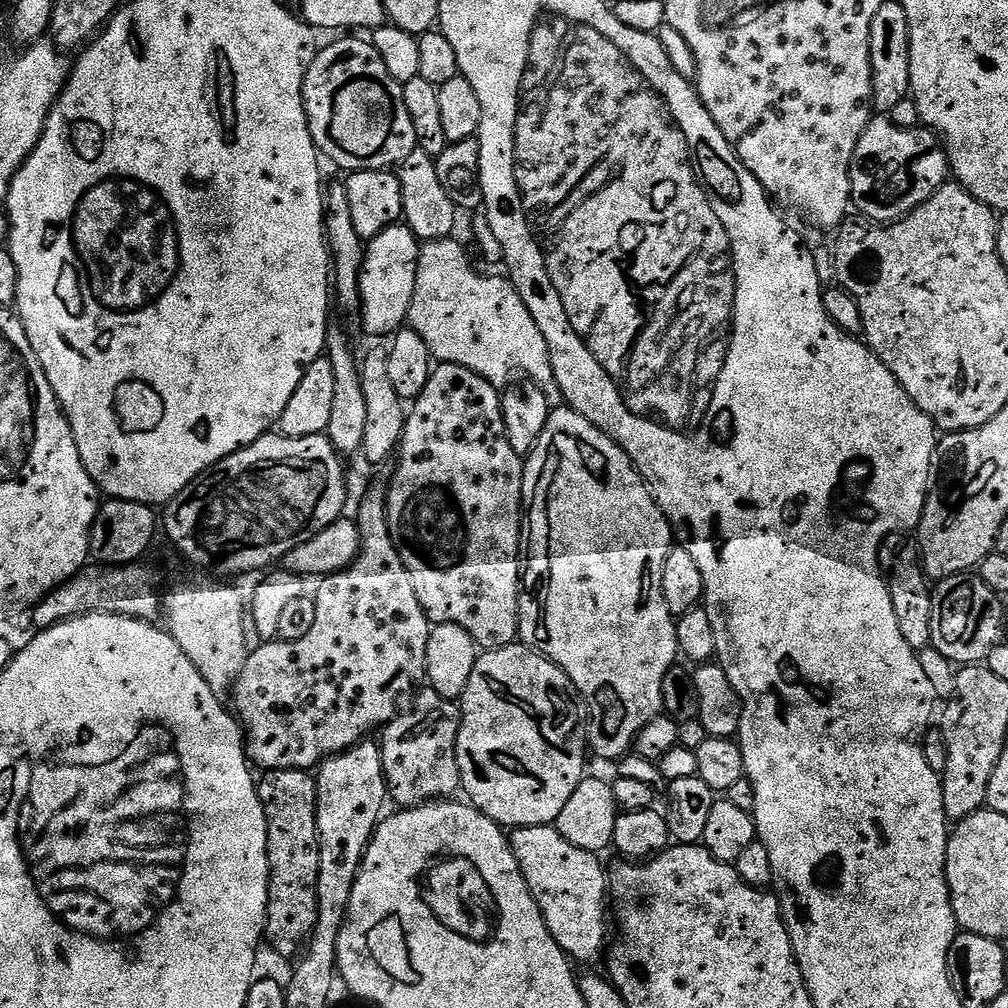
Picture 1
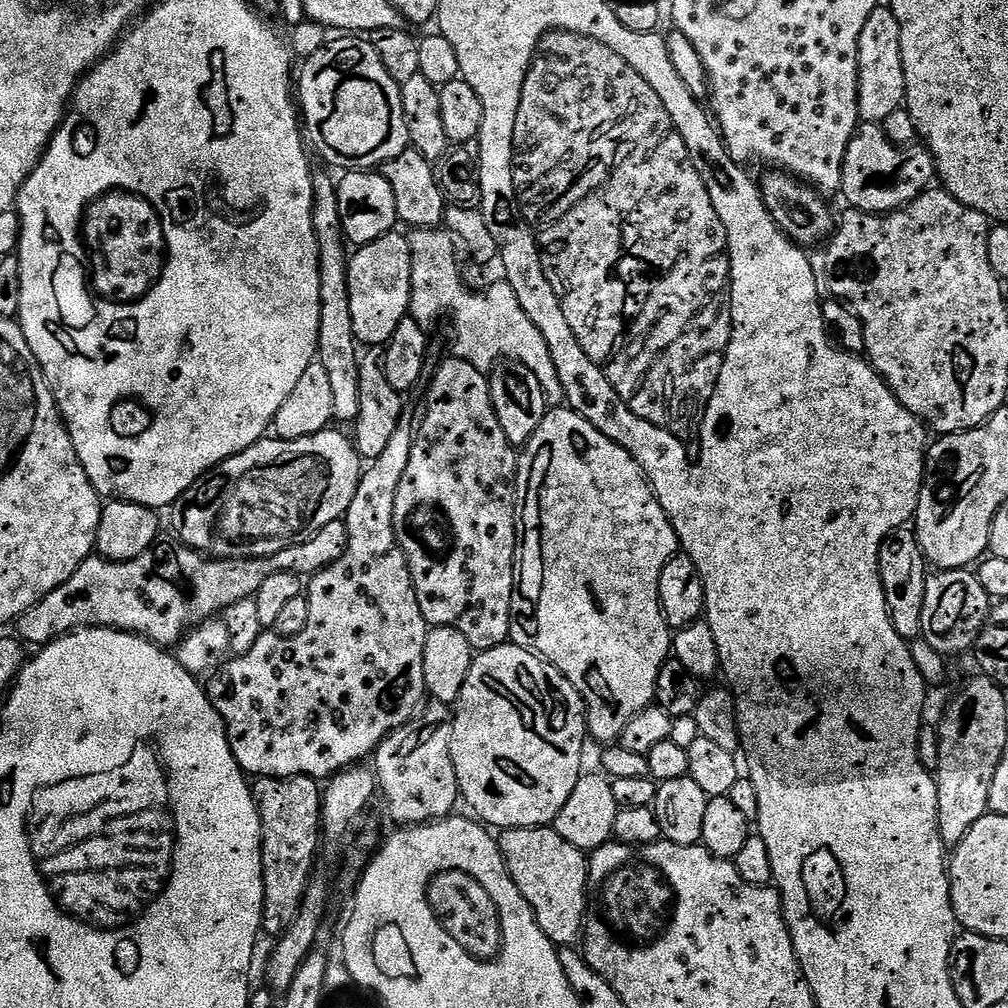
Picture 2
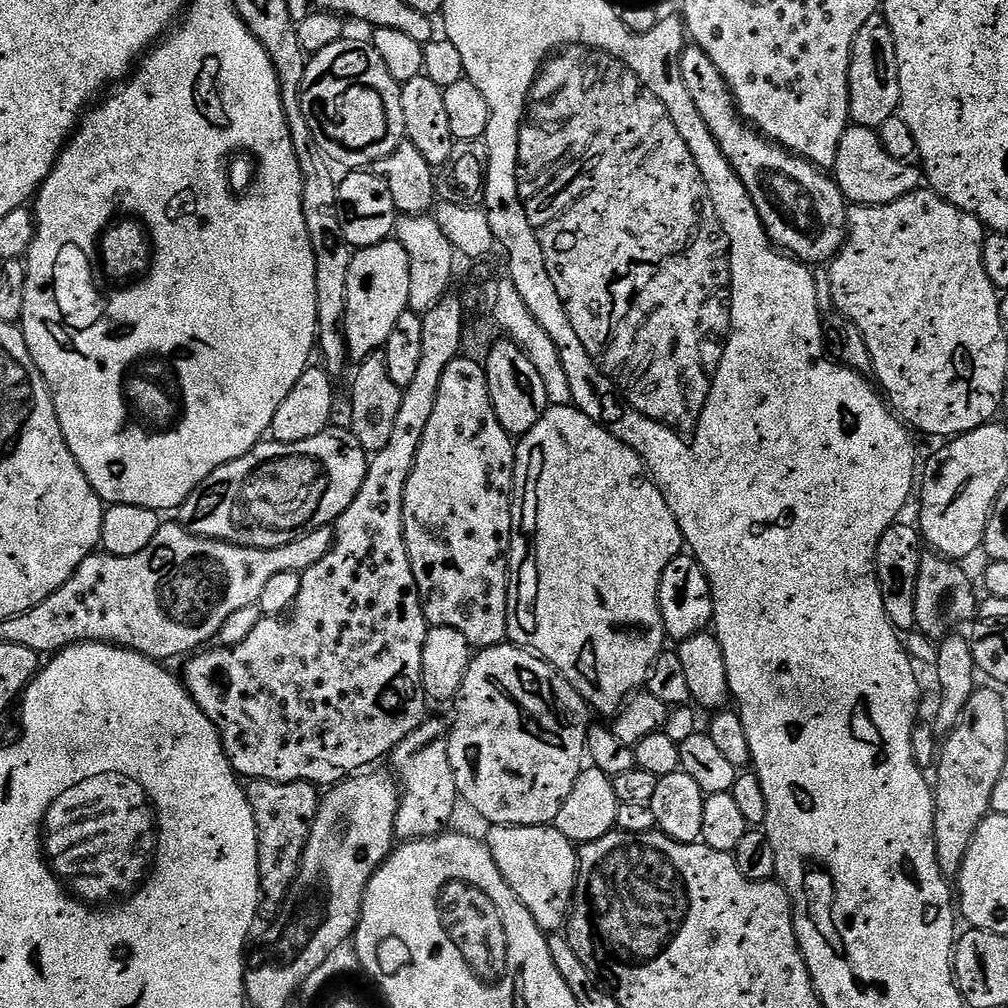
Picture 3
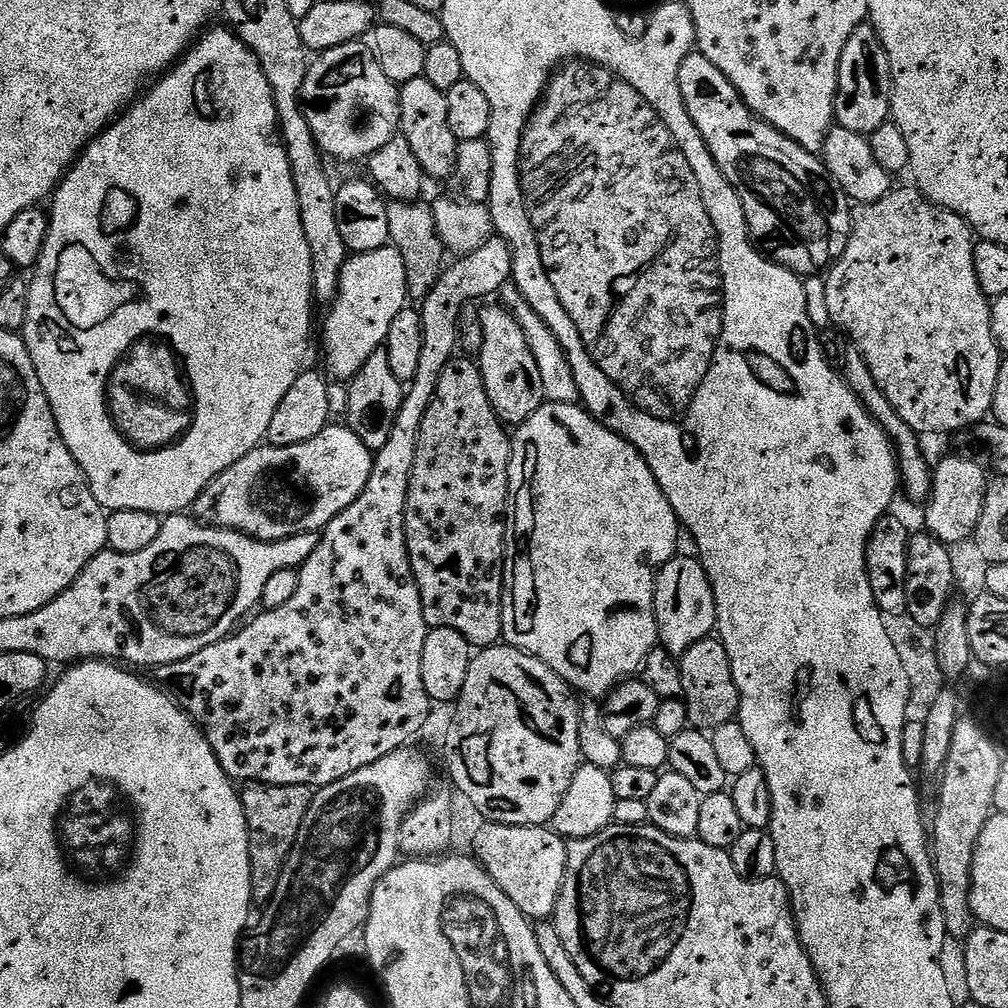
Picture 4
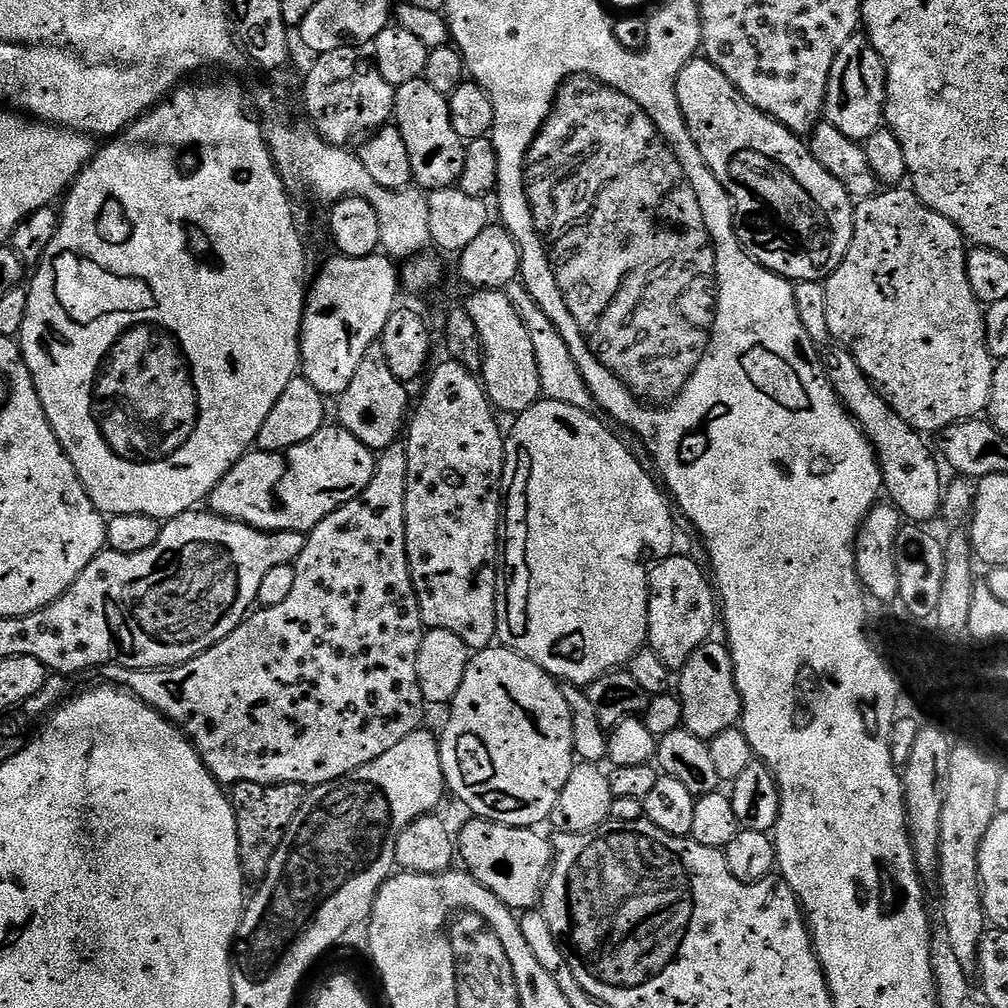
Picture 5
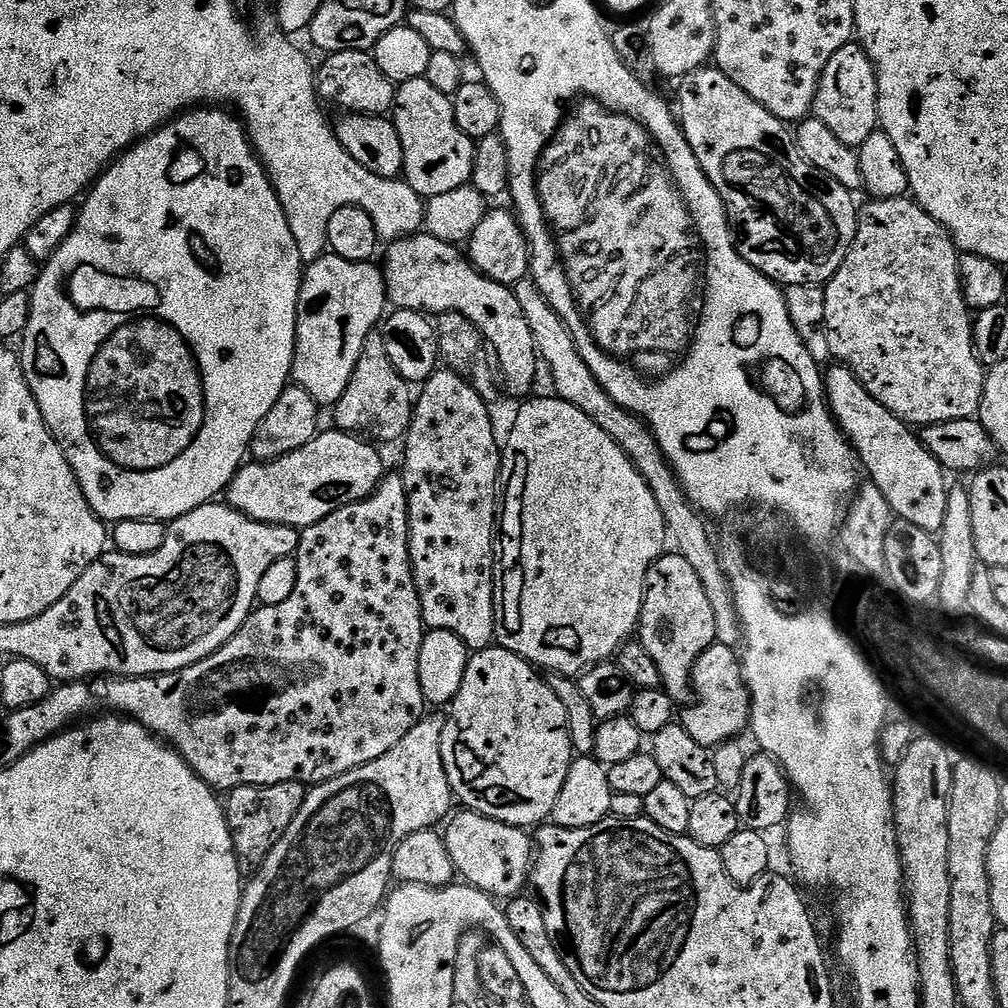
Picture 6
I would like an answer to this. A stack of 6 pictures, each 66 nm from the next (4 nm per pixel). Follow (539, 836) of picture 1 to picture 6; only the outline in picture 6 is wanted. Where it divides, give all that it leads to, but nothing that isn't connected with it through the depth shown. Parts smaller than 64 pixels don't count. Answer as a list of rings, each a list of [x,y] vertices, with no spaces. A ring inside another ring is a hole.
[[[458,812],[447,821],[448,829],[443,829],[442,832],[446,850],[450,850],[450,858],[457,873],[473,888],[482,890],[493,898],[515,898],[521,895],[530,880],[534,859],[533,837],[523,828],[491,820],[480,812]]]

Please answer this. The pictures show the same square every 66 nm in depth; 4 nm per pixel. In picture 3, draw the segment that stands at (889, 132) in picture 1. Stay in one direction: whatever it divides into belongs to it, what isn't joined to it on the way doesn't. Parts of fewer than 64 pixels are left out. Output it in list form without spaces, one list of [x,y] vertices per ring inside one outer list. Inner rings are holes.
[[[852,124],[838,142],[834,179],[849,205],[889,204],[921,187],[922,172],[915,163],[890,158],[877,129]]]

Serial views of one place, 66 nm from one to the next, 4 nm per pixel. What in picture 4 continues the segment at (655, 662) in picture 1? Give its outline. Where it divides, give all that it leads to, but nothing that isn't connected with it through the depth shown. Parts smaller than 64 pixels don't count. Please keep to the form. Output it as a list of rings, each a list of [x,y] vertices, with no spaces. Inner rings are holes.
[[[545,402],[538,410],[534,410],[534,414],[530,414],[530,418],[526,418],[524,424],[519,425],[515,429],[514,435],[511,437],[512,457],[510,458],[510,474],[508,475],[508,494],[510,497],[510,535],[506,540],[506,551],[504,553],[504,601],[502,602],[502,626],[504,627],[503,643],[510,648],[516,648],[519,652],[530,654],[534,658],[538,658],[546,666],[550,666],[550,670],[554,670],[554,674],[558,674],[564,679],[573,690],[584,698],[603,698],[620,683],[635,677],[641,671],[646,662],[646,658],[658,646],[660,638],[660,627],[656,624],[656,611],[654,610],[654,589],[656,588],[656,571],[660,569],[666,562],[670,562],[672,557],[677,555],[680,544],[680,536],[682,537],[682,525],[680,519],[674,514],[674,510],[670,506],[670,502],[666,498],[666,494],[662,494],[662,490],[658,486],[658,482],[654,478],[654,474],[650,470],[650,466],[642,458],[642,454],[638,454],[638,450],[634,446],[630,446],[630,442],[626,442],[619,434],[612,432],[606,426],[599,424],[589,412],[584,411],[579,403],[574,404],[553,404]]]

